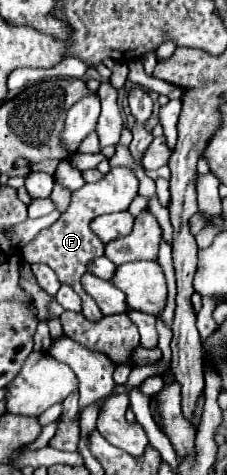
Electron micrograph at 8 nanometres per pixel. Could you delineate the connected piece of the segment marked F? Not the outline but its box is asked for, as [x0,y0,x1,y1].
[21,167,137,321]

